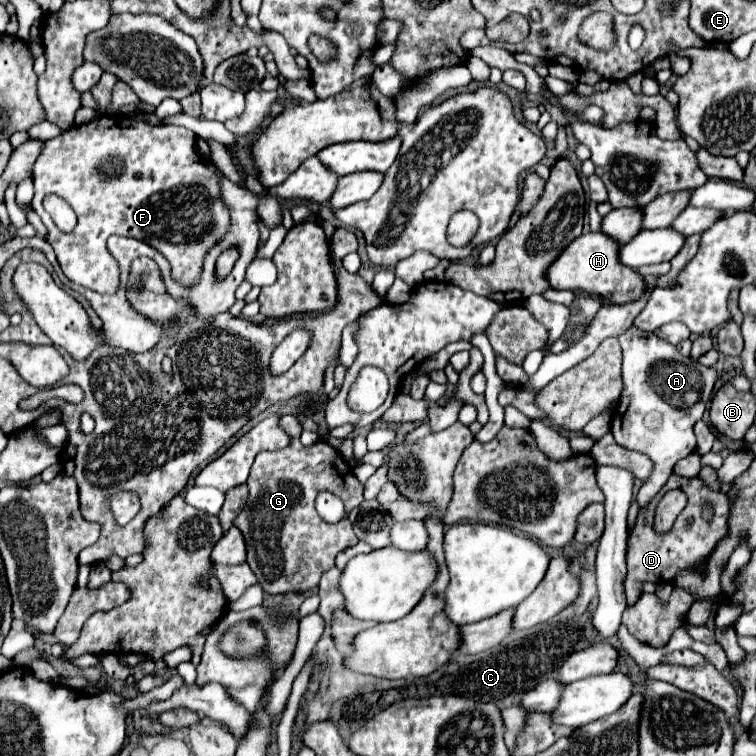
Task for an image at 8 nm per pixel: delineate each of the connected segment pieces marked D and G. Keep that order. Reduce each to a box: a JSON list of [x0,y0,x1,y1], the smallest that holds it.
[[625,474,729,604],[235,406,363,595]]

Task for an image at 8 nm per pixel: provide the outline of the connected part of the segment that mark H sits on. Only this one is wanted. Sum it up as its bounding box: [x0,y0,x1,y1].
[547,232,647,304]

